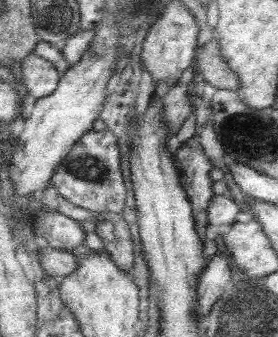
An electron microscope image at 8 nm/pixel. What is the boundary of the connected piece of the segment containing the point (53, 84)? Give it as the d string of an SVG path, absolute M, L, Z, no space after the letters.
M32 52L20 59L20 71L17 74L21 76L20 82L29 96L36 99L48 96L57 87L61 76L53 64Z

